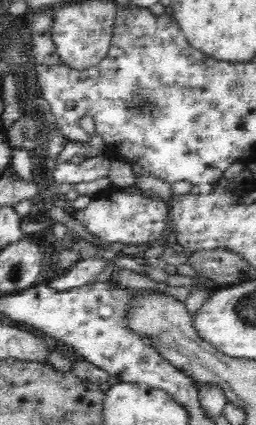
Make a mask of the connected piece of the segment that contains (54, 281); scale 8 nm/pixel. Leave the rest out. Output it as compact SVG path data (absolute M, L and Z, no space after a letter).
M91 257L89 259L80 259L75 265L69 267L63 275L59 277L52 276L43 280L47 286L56 290L70 290L86 285L89 281L95 281L95 278L103 271L106 260Z

